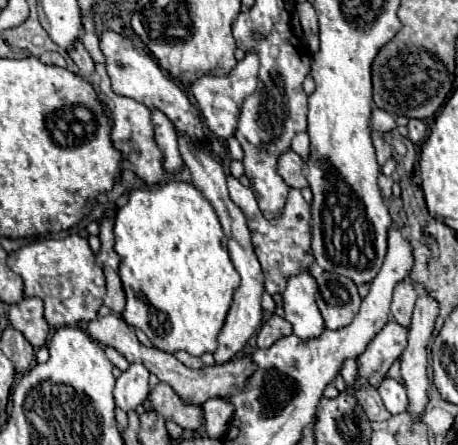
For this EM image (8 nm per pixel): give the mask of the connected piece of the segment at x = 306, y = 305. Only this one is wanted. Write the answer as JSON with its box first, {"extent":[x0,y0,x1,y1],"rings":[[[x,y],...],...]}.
{"extent":[283,273,325,341],"rings":[[[301,273],[287,281],[283,293],[285,319],[291,323],[291,333],[301,341],[319,337],[325,331],[325,321],[315,301],[317,283],[311,273]]]}

